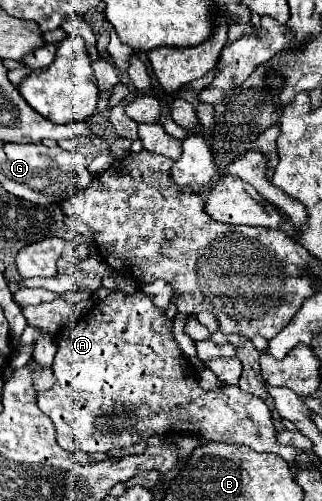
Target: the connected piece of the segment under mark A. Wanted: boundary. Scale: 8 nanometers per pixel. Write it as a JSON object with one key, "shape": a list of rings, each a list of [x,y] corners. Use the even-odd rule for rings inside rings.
{"shape":[[[112,292],[108,294],[104,300],[98,300],[90,310],[88,314],[84,314],[80,320],[76,320],[70,328],[64,328],[58,336],[58,352],[56,352],[56,358],[54,358],[54,364],[52,364],[52,372],[54,372],[54,386],[48,388],[48,390],[40,390],[38,392],[38,406],[44,414],[50,416],[54,428],[56,428],[56,440],[58,444],[68,450],[68,452],[86,452],[86,454],[96,454],[96,452],[110,452],[114,448],[128,448],[136,442],[142,442],[142,440],[148,440],[152,434],[172,434],[172,432],[190,432],[190,434],[198,434],[206,440],[214,440],[214,442],[226,442],[226,444],[244,444],[256,452],[274,452],[274,454],[280,454],[288,464],[294,462],[296,458],[296,448],[286,448],[286,446],[280,446],[276,444],[274,436],[276,436],[276,430],[274,430],[274,424],[272,424],[272,414],[270,414],[270,408],[266,406],[266,402],[262,402],[260,398],[240,390],[240,386],[218,386],[218,390],[202,390],[198,386],[198,378],[196,378],[196,368],[188,362],[188,358],[184,358],[180,346],[176,344],[174,340],[174,332],[172,332],[172,324],[174,320],[168,318],[154,302],[152,302],[152,296],[146,296],[144,292],[134,292],[134,294],[122,294],[122,292]]]}

